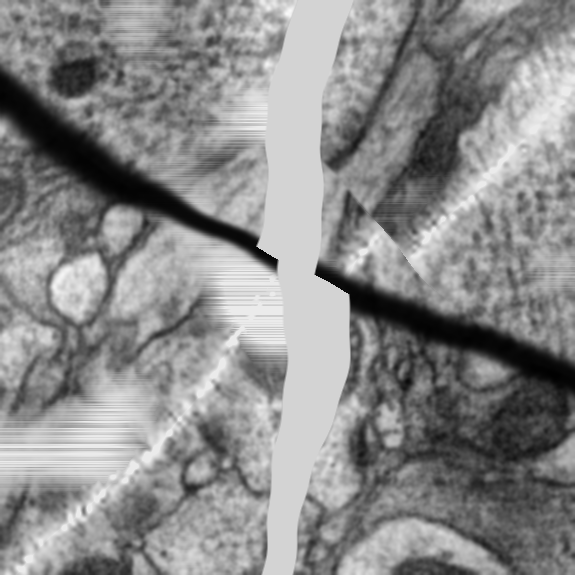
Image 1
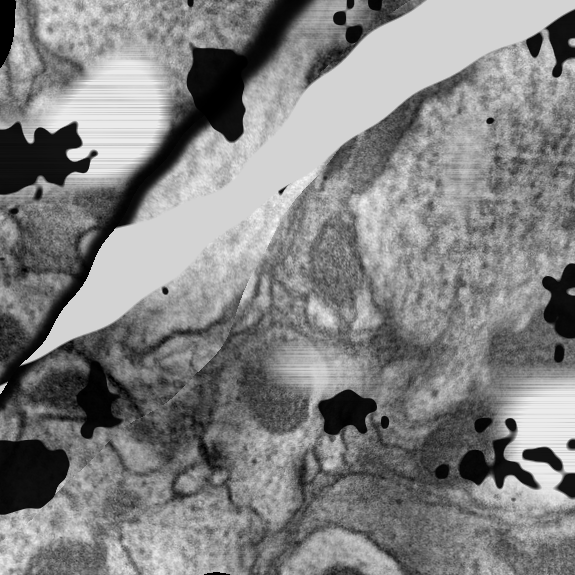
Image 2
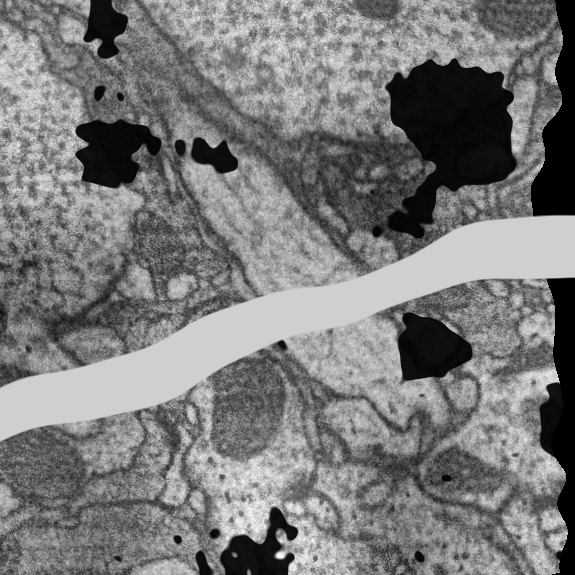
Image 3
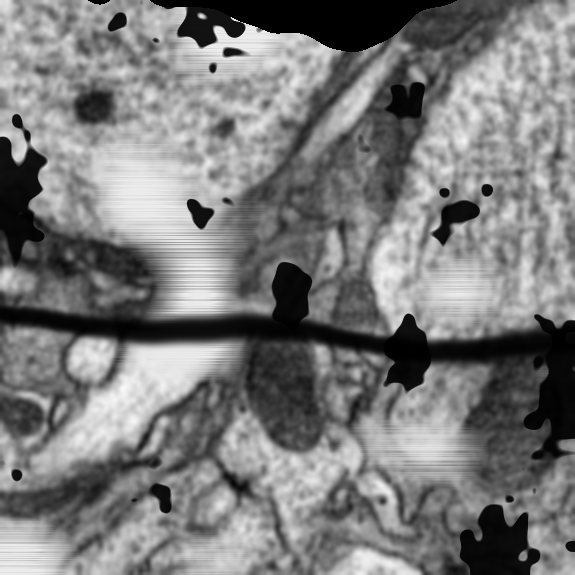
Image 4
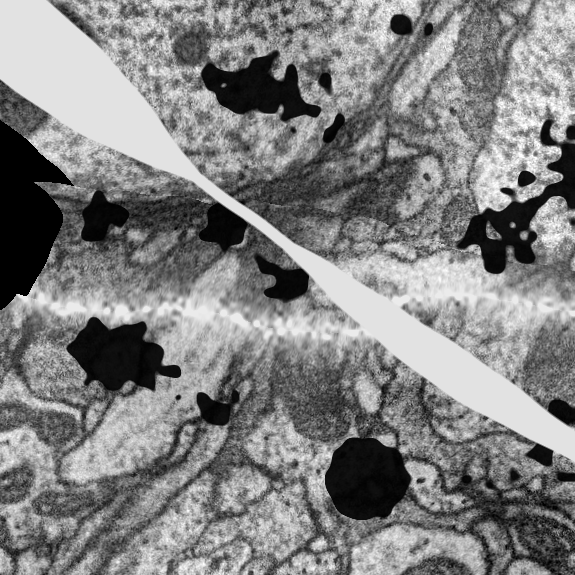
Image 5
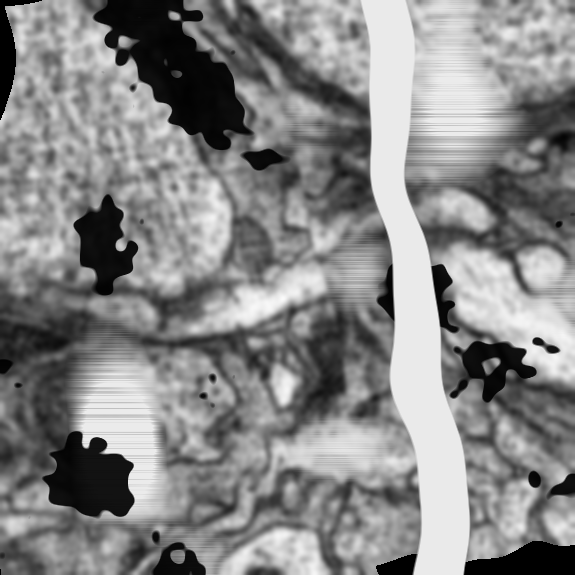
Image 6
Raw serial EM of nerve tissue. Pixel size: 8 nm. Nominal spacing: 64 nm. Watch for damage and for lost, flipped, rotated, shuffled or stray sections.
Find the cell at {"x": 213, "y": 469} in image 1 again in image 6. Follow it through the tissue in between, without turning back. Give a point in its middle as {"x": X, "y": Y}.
{"x": 464, "y": 405}

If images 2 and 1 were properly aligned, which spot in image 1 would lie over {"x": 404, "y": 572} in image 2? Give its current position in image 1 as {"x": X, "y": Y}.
{"x": 495, "y": 559}

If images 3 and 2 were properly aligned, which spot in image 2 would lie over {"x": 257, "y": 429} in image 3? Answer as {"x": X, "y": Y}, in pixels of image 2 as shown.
{"x": 263, "y": 406}

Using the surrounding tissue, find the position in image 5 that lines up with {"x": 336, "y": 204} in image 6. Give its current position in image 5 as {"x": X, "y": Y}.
{"x": 319, "y": 239}

